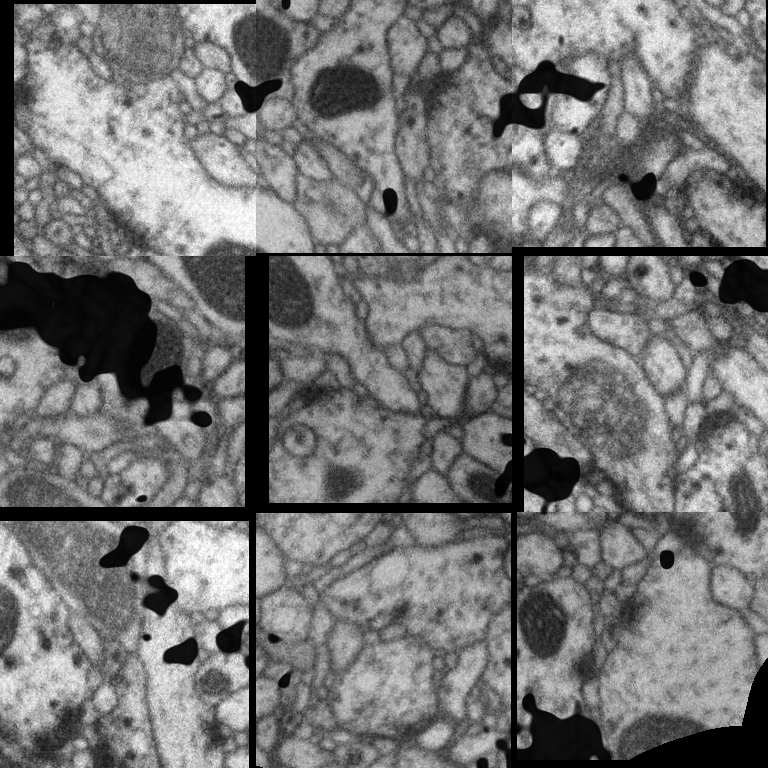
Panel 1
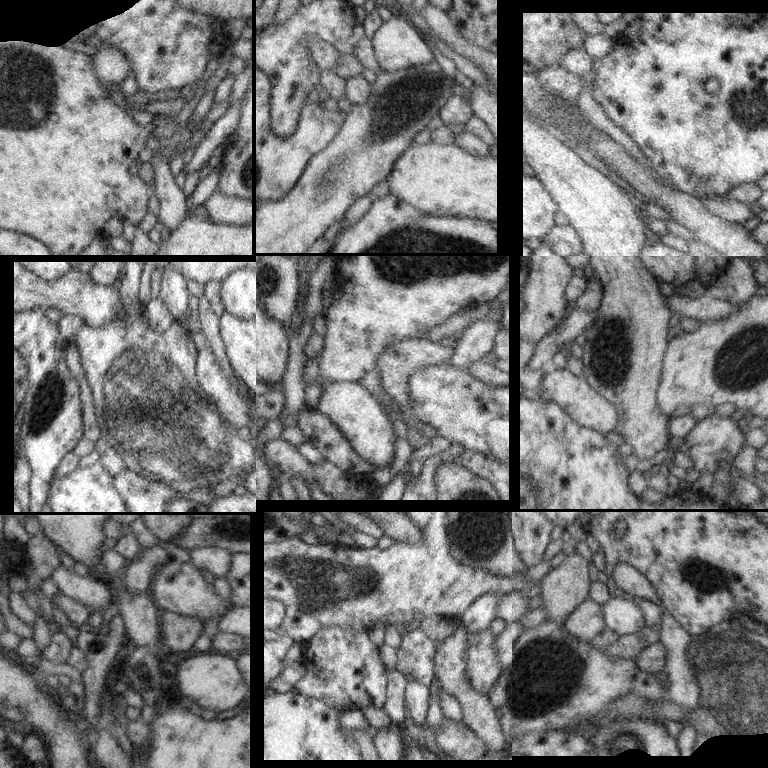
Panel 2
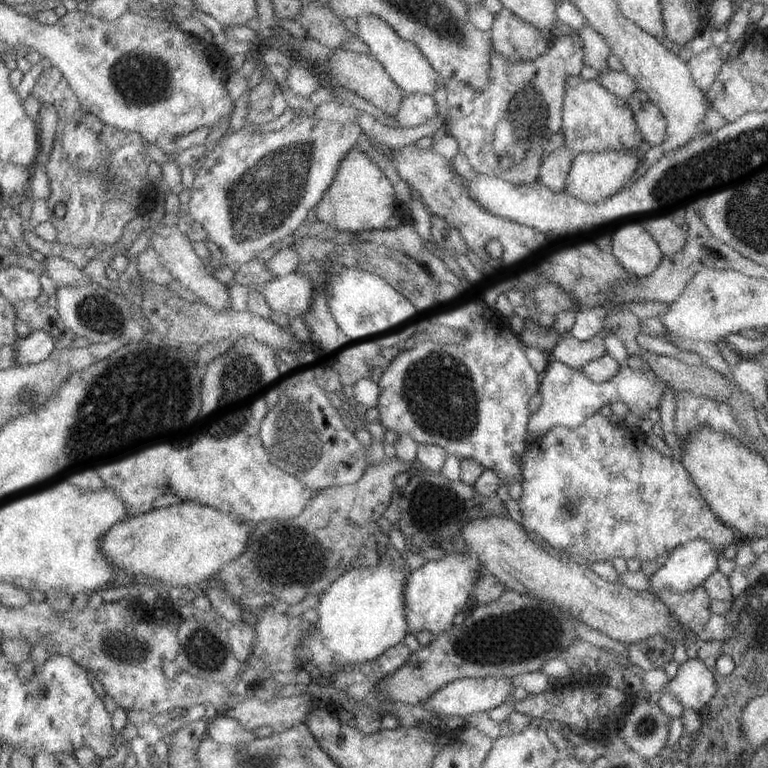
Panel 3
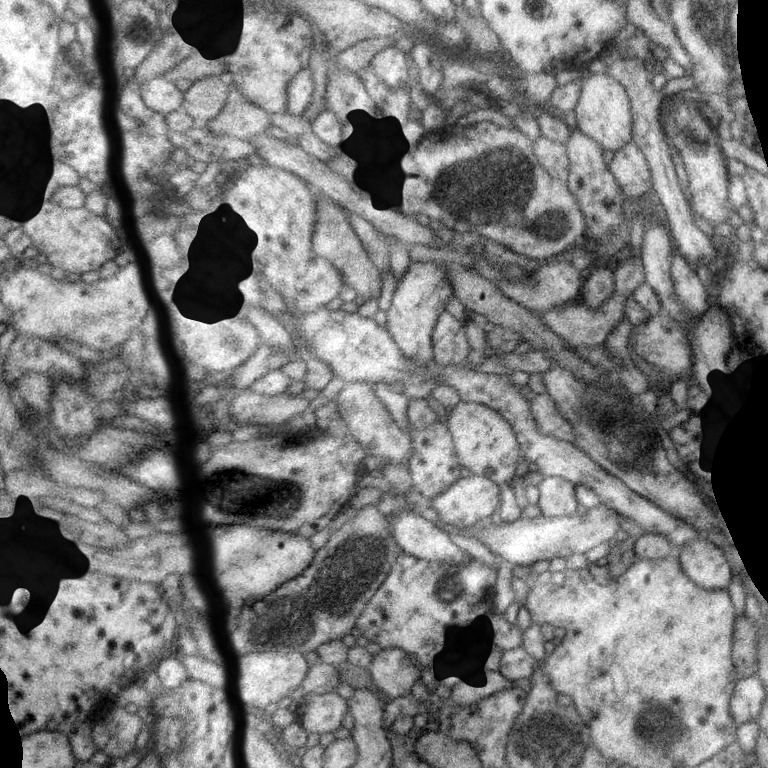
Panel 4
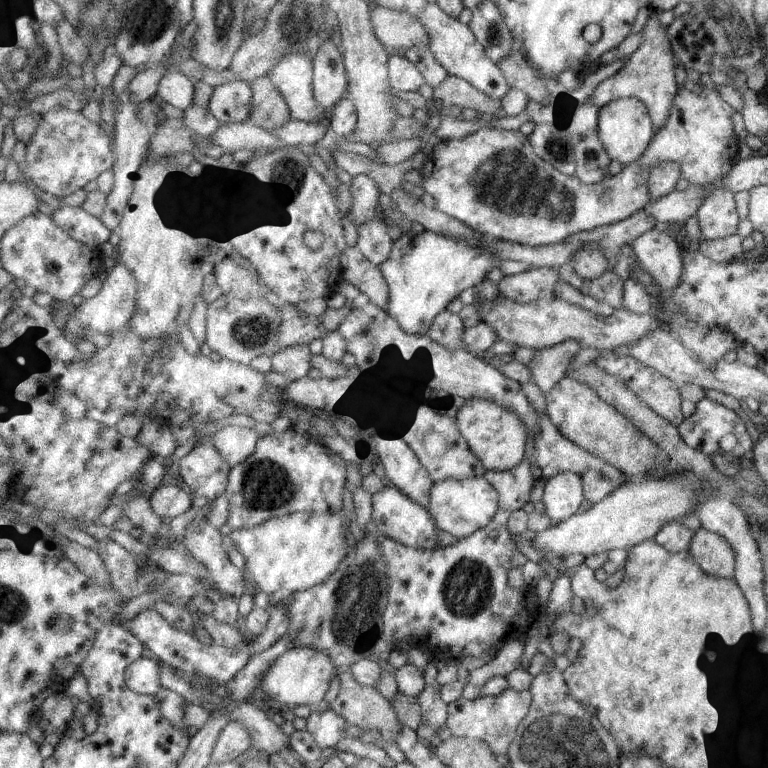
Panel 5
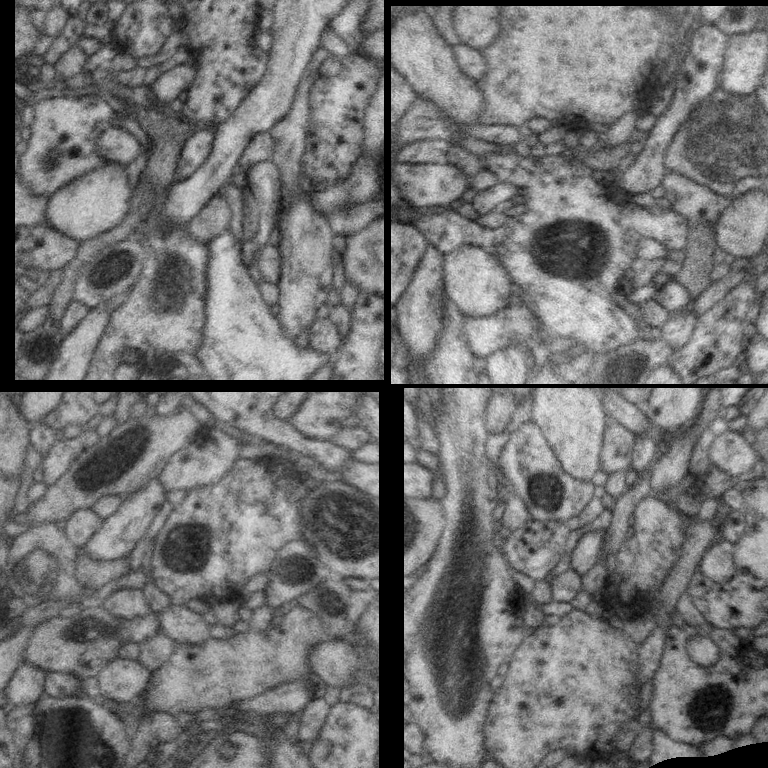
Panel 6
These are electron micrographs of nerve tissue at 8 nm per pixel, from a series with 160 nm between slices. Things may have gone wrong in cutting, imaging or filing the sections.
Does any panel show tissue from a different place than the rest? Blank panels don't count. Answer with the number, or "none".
3

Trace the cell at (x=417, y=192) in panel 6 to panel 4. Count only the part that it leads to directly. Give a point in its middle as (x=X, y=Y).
(x=556, y=495)

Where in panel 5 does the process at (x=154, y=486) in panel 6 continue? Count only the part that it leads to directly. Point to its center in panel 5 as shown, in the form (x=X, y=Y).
(x=295, y=77)

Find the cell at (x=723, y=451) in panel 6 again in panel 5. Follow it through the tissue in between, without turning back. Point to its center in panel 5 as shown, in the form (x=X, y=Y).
(x=236, y=739)

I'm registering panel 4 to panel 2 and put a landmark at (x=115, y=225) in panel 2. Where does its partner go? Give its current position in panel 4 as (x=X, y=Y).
(x=605, y=580)

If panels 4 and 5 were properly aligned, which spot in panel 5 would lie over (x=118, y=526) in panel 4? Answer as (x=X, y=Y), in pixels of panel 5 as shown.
(x=99, y=524)

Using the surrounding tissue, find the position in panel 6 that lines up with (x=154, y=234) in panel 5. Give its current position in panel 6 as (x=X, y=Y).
(x=293, y=654)

